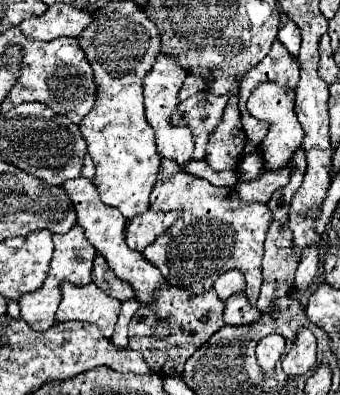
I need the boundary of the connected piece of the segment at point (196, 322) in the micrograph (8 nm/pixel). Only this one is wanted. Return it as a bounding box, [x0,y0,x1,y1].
[129,284,225,378]

